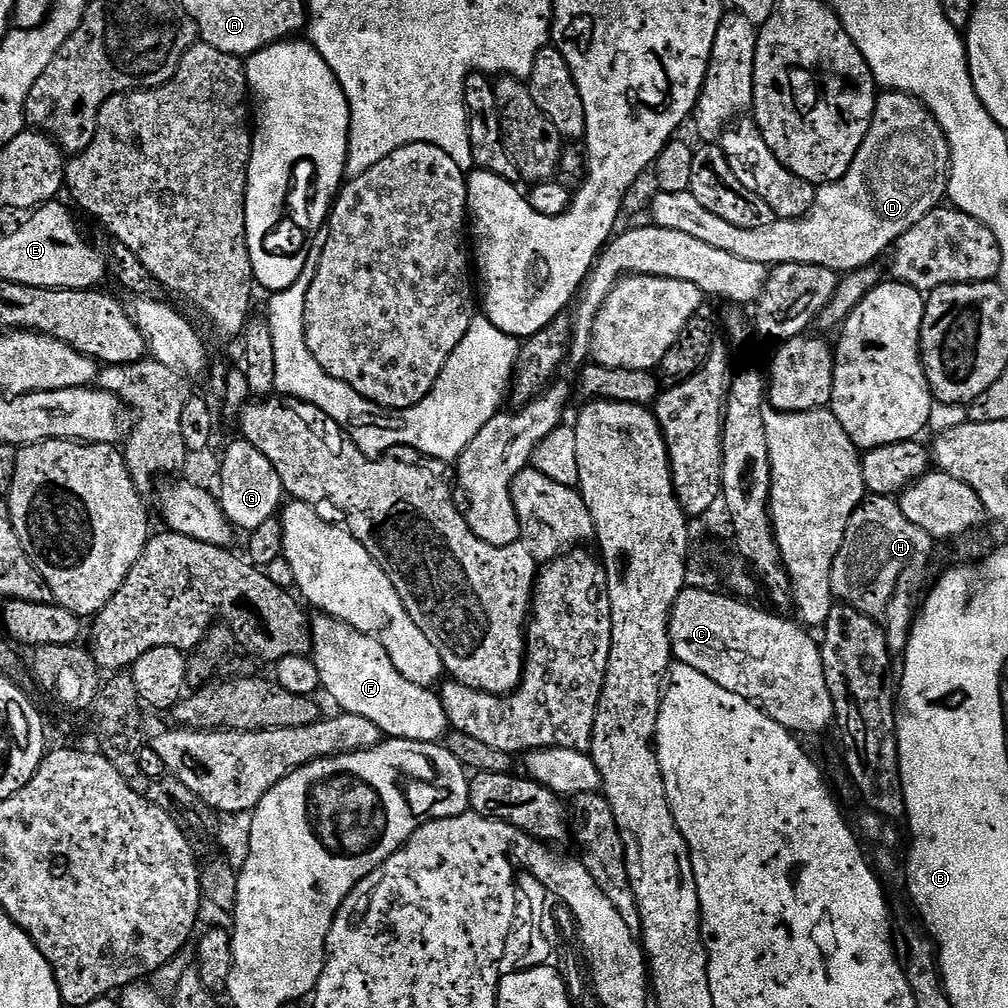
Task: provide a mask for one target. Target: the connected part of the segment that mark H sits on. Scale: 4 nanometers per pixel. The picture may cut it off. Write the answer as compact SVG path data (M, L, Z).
M869 495L857 508L846 526L846 538L834 558L832 567L832 595L841 604L848 604L862 614L866 614L886 634L888 649L894 654L903 654L908 645L908 634L912 630L914 613L918 608L920 587L932 560L934 541L922 526L914 526L906 514L902 514L899 503L887 496Z

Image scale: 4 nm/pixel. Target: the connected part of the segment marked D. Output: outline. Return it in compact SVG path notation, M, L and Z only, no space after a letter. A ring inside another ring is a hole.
M884 90L876 97L874 118L870 122L870 130L858 150L854 154L854 162L846 170L846 174L833 184L821 184L816 189L816 201L804 216L793 220L772 220L770 226L758 226L758 230L746 230L726 222L726 218L718 218L718 214L710 214L692 191L670 194L657 191L652 200L651 223L666 230L682 230L682 234L690 234L717 250L727 250L737 258L746 258L746 262L758 262L775 266L777 264L813 264L826 266L830 270L847 274L877 263L880 255L887 253L895 245L896 239L914 222L922 222L926 214L945 203L948 195L948 170L952 163L952 152L948 149L948 140L938 122L928 112L922 101L907 96L904 92Z

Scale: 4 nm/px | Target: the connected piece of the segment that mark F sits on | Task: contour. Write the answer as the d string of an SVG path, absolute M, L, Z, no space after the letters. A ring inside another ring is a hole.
M316 614L310 620L312 626L311 658L318 666L320 687L337 705L341 712L358 714L368 721L374 722L385 737L394 740L413 740L434 744L443 741L450 731L446 718L446 710L442 706L439 695L432 688L418 686L418 682L410 682L410 678L402 678L398 670L394 670L394 662L390 662L390 654L374 638L354 630L346 622L336 620L332 616Z

